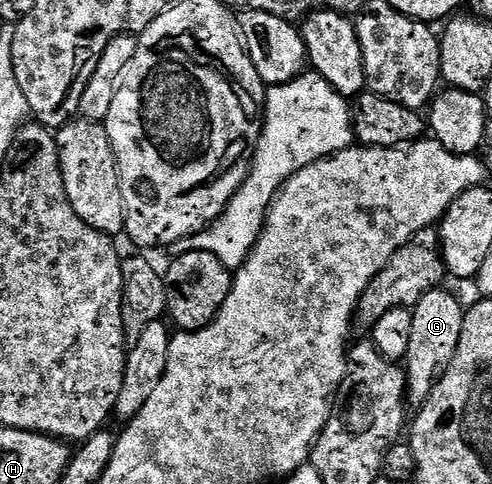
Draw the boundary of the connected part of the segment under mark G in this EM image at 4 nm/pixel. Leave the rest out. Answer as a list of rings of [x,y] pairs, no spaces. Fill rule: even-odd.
[[[442,288],[429,291],[411,310],[413,316],[413,337],[409,339],[409,352],[405,359],[407,376],[407,398],[412,407],[418,408],[429,400],[433,388],[445,376],[449,364],[453,364],[453,356],[457,352],[457,344],[461,340],[464,309]]]

